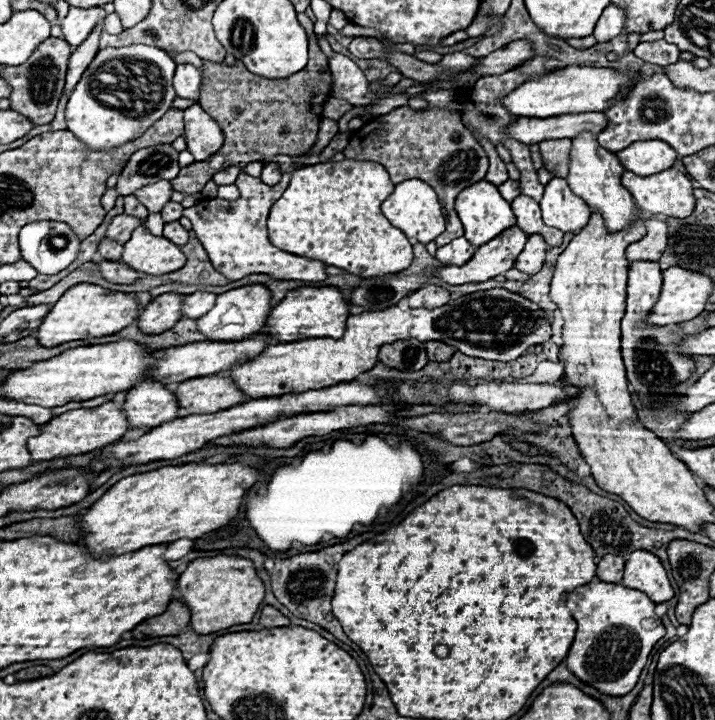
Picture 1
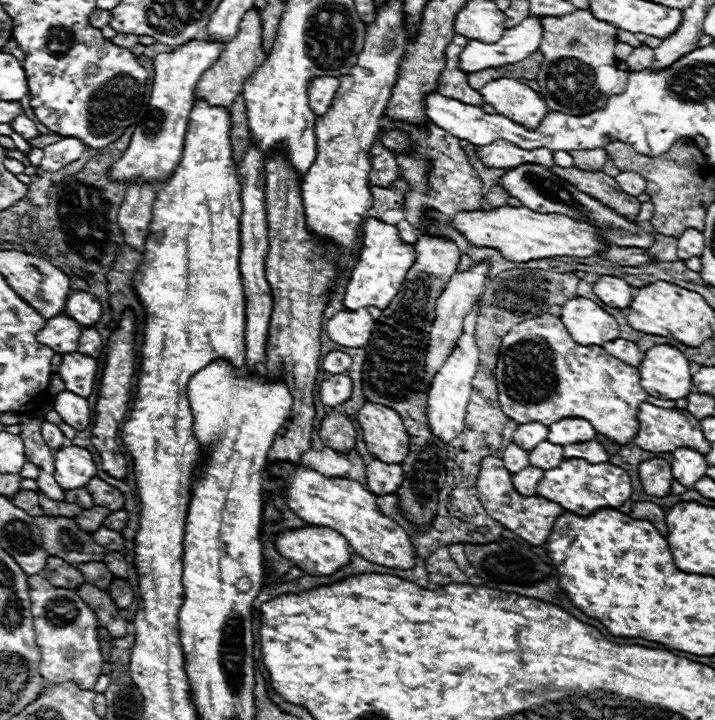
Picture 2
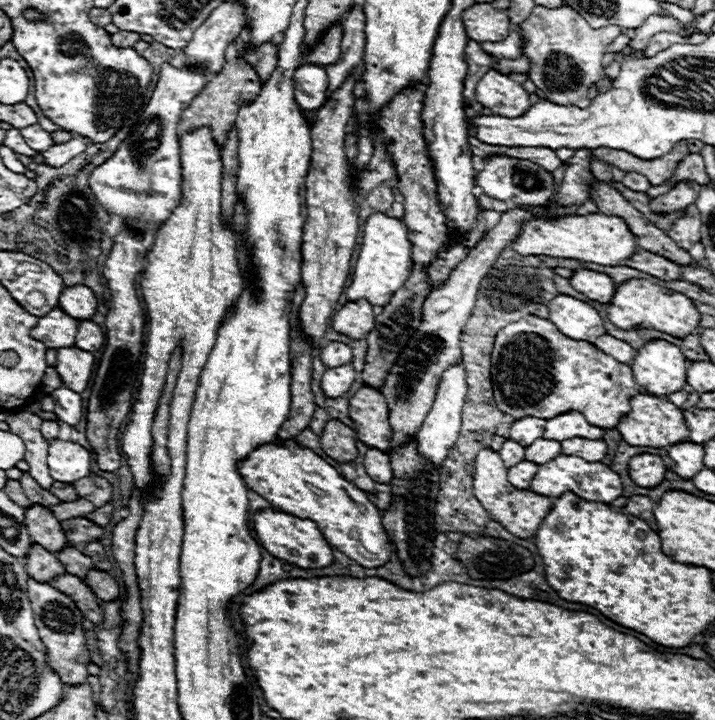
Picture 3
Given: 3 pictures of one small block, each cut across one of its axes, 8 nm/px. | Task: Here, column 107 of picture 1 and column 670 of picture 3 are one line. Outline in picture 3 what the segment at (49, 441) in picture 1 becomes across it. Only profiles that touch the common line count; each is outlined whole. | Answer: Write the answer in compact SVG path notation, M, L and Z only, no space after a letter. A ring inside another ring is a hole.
M638 394L630 400L632 412L616 426L616 430L622 434L624 442L630 446L650 446L650 448L666 448L678 442L690 442L690 430L686 426L684 414L678 406L670 402L662 402L648 394Z

